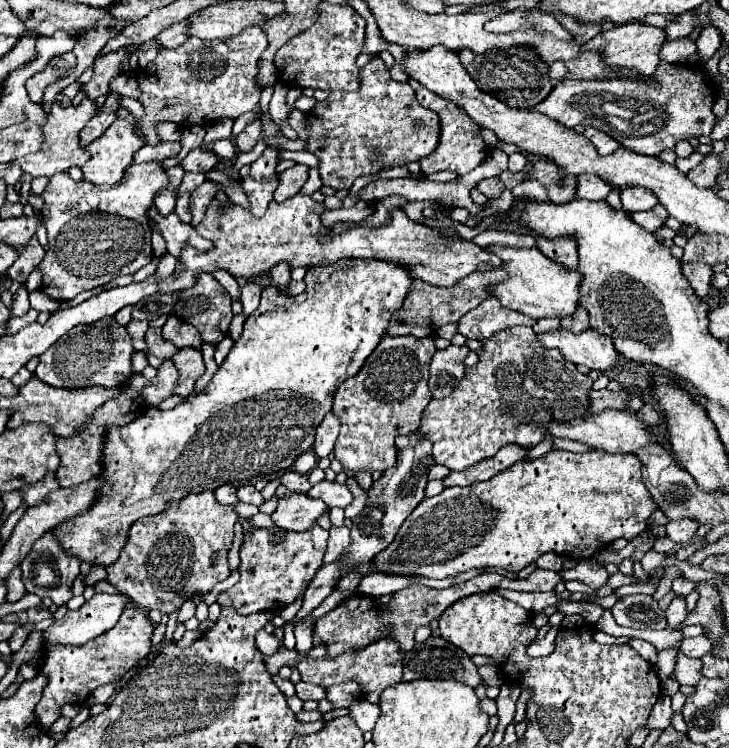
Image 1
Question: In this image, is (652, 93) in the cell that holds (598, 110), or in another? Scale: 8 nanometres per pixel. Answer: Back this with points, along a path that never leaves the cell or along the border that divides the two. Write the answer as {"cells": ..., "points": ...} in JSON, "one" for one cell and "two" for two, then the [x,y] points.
{"cells":"one","points":[[597,109],[600,100]]}

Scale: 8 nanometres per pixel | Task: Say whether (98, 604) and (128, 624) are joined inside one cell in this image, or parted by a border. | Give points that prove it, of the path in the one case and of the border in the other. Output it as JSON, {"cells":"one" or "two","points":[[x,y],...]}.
{"cells":"two","points":[[43,645],[84,645],[86,642],[97,638],[100,634],[104,634],[104,632],[113,628],[118,623],[122,612],[130,605]]}

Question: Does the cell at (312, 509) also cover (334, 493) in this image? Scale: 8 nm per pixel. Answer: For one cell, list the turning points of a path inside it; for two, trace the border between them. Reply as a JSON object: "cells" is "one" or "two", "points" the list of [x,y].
{"cells":"two","points":[[307,493],[309,497],[324,501],[325,505],[329,506],[329,509]]}

